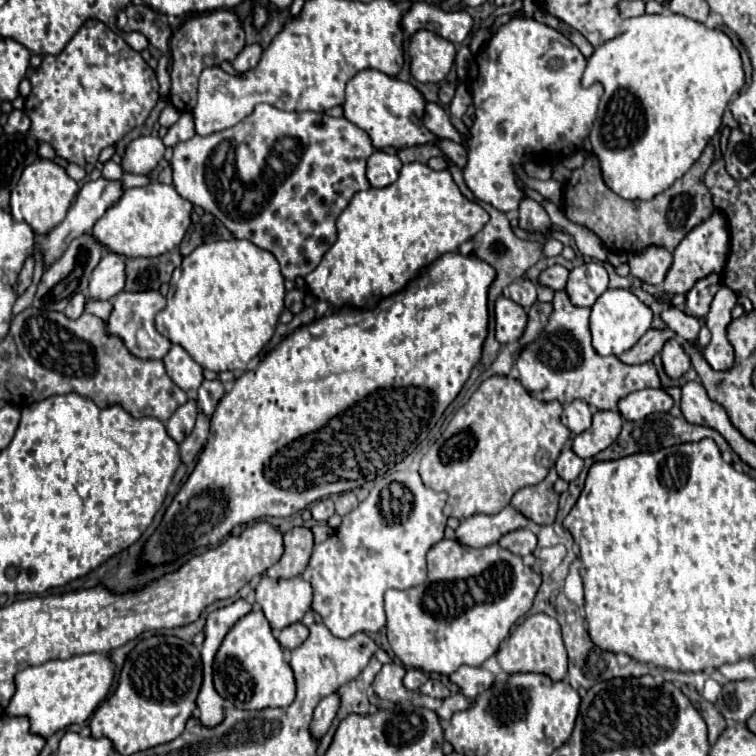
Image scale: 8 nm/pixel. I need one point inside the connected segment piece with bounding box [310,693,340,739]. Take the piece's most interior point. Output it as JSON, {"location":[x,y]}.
{"location":[323,714]}

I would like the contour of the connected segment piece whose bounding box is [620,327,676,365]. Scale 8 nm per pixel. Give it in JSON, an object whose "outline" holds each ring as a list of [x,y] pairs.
{"outline":[[[664,327],[664,329],[648,329],[634,347],[630,347],[628,351],[624,351],[624,353],[620,355],[620,361],[628,363],[628,365],[646,363],[646,361],[650,361],[656,353],[660,353],[662,347],[664,347],[664,343],[666,343],[668,339],[672,339],[672,337],[676,337],[676,333],[672,333],[668,327]]]}

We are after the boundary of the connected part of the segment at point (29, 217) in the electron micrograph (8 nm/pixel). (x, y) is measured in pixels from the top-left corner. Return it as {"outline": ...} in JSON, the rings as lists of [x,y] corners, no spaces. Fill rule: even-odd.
{"outline":[[[38,159],[36,163],[24,169],[18,185],[12,189],[10,213],[14,220],[26,221],[36,233],[44,235],[66,217],[66,211],[74,201],[76,193],[78,193],[78,183],[72,177],[68,177],[64,167],[48,159]]]}

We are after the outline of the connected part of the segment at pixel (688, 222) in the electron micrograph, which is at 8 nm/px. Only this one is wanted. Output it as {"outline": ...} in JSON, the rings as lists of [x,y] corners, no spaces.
{"outline":[[[708,143],[704,153],[688,169],[688,173],[682,179],[678,179],[672,187],[668,187],[664,193],[652,197],[650,201],[640,201],[640,199],[626,201],[612,189],[608,189],[600,173],[600,161],[596,159],[596,155],[588,155],[584,167],[572,171],[572,177],[566,183],[562,195],[562,211],[570,221],[592,229],[610,251],[620,253],[622,249],[626,253],[634,253],[650,245],[674,251],[678,243],[696,225],[700,225],[714,213],[712,195],[704,185],[704,173],[710,167],[712,157],[714,157],[714,147]]]}

